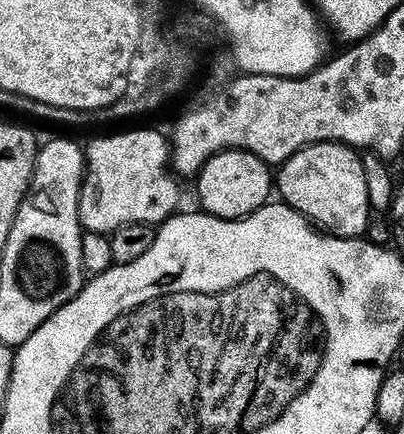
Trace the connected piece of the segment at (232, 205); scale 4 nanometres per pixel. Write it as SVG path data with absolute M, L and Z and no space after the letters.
M228 148L219 152L199 171L199 200L202 211L208 216L220 216L222 220L241 220L243 217L256 212L268 203L273 192L272 169L261 158L252 152L242 152L236 148Z

